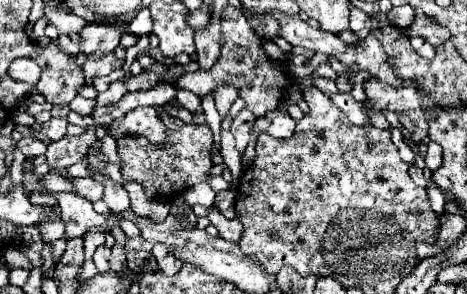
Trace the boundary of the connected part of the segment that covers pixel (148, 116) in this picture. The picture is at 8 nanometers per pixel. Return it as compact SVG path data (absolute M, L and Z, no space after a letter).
M138 107L128 111L120 121L112 121L106 129L112 137L144 137L152 145L162 147L168 139L168 129L158 117L158 107Z

